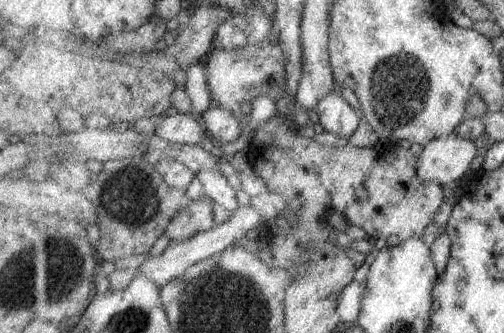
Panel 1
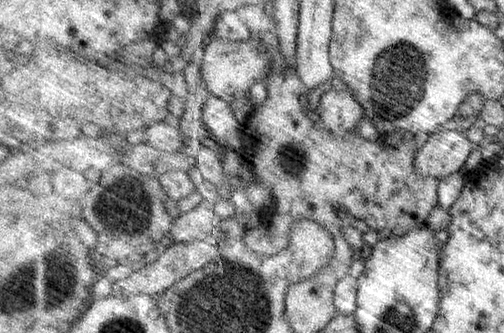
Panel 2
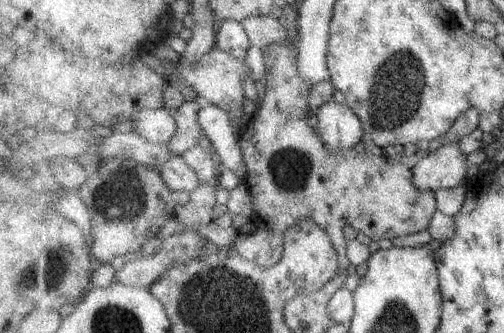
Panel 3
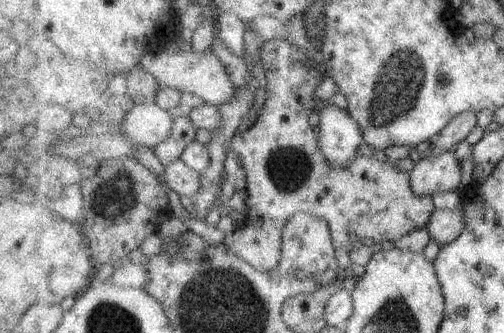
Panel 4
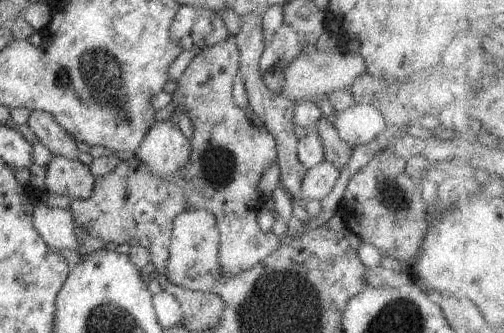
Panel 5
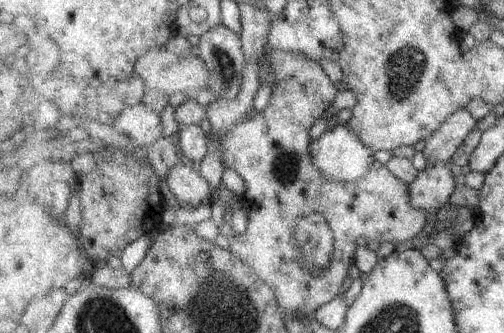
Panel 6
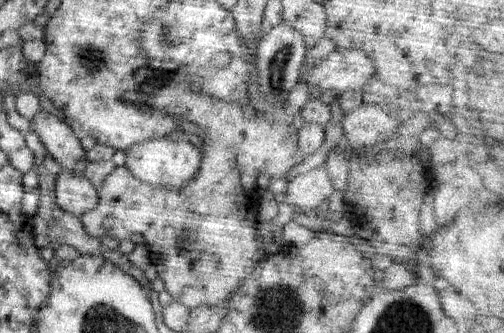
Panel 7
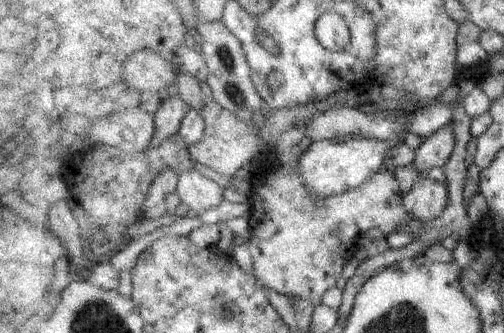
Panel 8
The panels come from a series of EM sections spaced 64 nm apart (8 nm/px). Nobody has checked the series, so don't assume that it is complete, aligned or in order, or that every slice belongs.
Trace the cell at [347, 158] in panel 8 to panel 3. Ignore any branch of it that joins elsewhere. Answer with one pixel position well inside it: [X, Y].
[339, 126]

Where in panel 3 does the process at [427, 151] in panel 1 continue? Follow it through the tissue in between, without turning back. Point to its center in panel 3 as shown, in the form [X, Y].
[444, 169]

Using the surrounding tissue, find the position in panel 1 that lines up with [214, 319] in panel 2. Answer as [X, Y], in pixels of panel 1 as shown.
[214, 309]

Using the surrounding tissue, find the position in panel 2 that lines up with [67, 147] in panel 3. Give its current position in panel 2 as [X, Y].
[67, 157]

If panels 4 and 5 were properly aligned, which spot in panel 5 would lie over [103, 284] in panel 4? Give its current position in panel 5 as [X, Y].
[400, 284]

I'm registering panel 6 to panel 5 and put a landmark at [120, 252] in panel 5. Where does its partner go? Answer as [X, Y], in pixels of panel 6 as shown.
[383, 252]

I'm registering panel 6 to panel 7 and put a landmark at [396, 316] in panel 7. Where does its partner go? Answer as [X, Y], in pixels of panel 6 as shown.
[107, 316]

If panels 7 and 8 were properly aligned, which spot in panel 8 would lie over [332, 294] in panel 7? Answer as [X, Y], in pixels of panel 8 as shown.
[171, 294]

